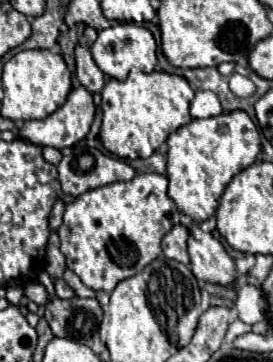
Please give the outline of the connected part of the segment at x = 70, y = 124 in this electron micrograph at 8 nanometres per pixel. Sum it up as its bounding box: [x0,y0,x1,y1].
[20,87,96,149]

